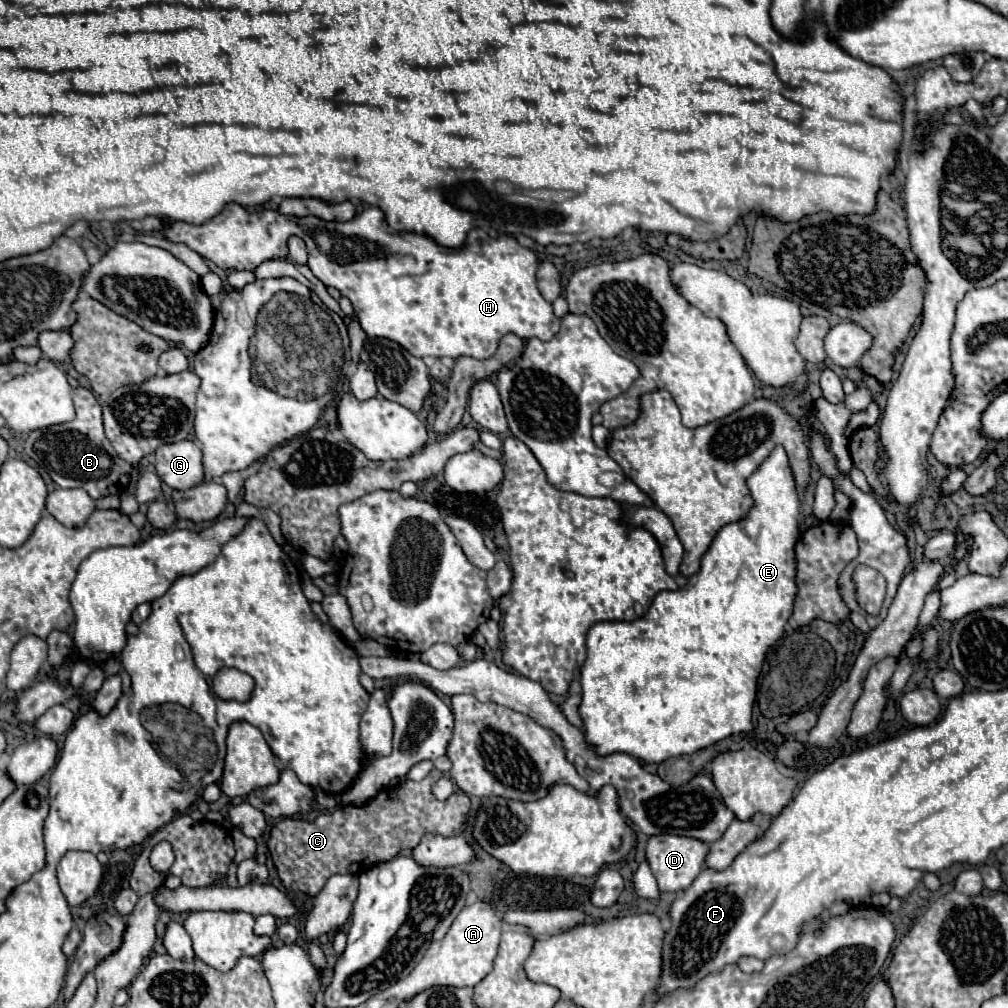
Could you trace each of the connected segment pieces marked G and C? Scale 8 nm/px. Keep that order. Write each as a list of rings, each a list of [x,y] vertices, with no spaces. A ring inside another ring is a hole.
[[[191,439],[159,447],[155,451],[155,469],[163,483],[179,491],[203,483],[205,477],[201,449]]]
[[[433,769],[423,781],[405,781],[403,787],[381,791],[363,807],[347,805],[331,815],[319,815],[315,821],[279,821],[269,837],[269,855],[285,889],[313,897],[325,887],[331,875],[361,875],[371,869],[373,863],[391,861],[393,857],[411,851],[425,833],[439,833],[443,837],[461,833],[469,813],[469,797],[457,791],[447,801],[437,801],[431,795],[431,785],[439,777],[441,771]]]

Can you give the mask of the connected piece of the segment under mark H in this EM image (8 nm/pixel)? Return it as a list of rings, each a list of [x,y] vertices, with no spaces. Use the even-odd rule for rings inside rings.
[[[229,203],[219,215],[215,215],[211,221],[203,223],[203,225],[189,225],[189,223],[171,223],[165,227],[163,235],[173,241],[173,243],[185,243],[189,249],[197,251],[201,257],[213,261],[217,267],[221,269],[237,269],[237,271],[255,271],[261,263],[265,261],[271,261],[271,259],[279,259],[279,239],[281,239],[281,233],[283,235],[299,235],[305,243],[307,243],[307,251],[309,251],[309,269],[313,271],[313,275],[317,279],[321,279],[325,285],[329,287],[335,287],[341,291],[343,297],[347,297],[353,305],[353,311],[355,315],[359,317],[359,323],[361,323],[361,329],[369,335],[369,337],[385,337],[385,339],[391,339],[395,343],[399,343],[401,347],[405,347],[411,355],[415,357],[463,357],[463,355],[469,355],[469,357],[475,357],[475,359],[489,359],[495,355],[497,347],[499,347],[499,341],[503,335],[507,333],[515,333],[517,337],[521,339],[531,339],[531,337],[537,337],[541,341],[549,341],[551,337],[555,337],[555,333],[559,331],[559,319],[555,317],[553,313],[553,307],[549,301],[545,301],[537,289],[537,281],[535,281],[535,271],[539,267],[539,261],[535,257],[535,253],[531,249],[525,249],[517,243],[515,237],[511,235],[501,235],[499,239],[493,239],[489,237],[483,229],[475,227],[469,231],[467,235],[467,241],[463,247],[459,249],[449,249],[449,247],[443,247],[439,243],[435,243],[435,239],[427,237],[427,235],[417,235],[417,233],[399,233],[399,231],[393,231],[387,223],[385,223],[385,215],[381,209],[377,207],[369,207],[365,209],[361,215],[357,215],[355,219],[351,221],[345,221],[345,223],[337,223],[337,221],[323,221],[323,219],[317,219],[317,217],[287,217],[287,215],[281,215],[273,209],[261,209],[261,211],[247,211],[245,207],[241,205],[235,205],[235,203]]]

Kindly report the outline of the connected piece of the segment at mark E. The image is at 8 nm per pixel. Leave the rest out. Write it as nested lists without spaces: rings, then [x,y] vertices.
[[[777,445],[769,457],[759,465],[759,469],[747,479],[747,487],[751,491],[753,497],[753,507],[749,509],[749,513],[735,523],[725,525],[713,539],[711,547],[707,549],[707,553],[701,559],[701,569],[699,573],[695,573],[693,577],[687,579],[685,587],[677,589],[677,591],[661,591],[653,605],[649,607],[647,615],[631,621],[631,623],[619,623],[619,621],[603,621],[603,623],[595,623],[589,633],[587,633],[587,661],[581,669],[581,687],[583,687],[583,701],[579,707],[581,719],[585,721],[585,737],[587,741],[591,741],[597,747],[599,755],[609,755],[615,751],[627,753],[635,759],[641,759],[645,763],[661,763],[669,757],[677,757],[677,755],[691,755],[699,749],[705,749],[713,743],[719,743],[731,735],[739,735],[739,733],[749,733],[753,731],[753,723],[751,723],[751,713],[753,713],[753,703],[755,703],[755,695],[757,695],[757,679],[759,673],[763,669],[763,661],[767,651],[783,637],[785,631],[785,623],[789,621],[791,613],[793,613],[793,601],[797,595],[797,583],[795,583],[795,575],[797,575],[797,561],[795,561],[795,543],[799,537],[799,491],[797,491],[797,483],[793,477],[793,471],[789,467],[789,459],[787,453],[781,445]]]

